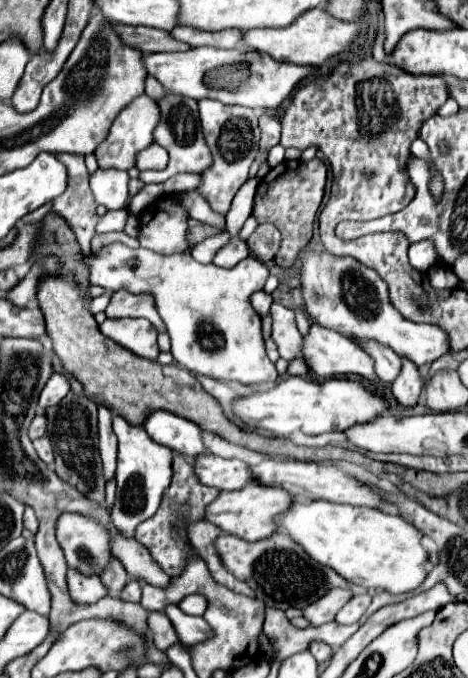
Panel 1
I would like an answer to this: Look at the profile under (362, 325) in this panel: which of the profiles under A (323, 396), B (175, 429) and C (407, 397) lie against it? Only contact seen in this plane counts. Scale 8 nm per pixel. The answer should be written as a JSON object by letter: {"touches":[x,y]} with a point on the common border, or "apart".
{"A":"apart","B":"apart","C":{"touches":[412,362]}}

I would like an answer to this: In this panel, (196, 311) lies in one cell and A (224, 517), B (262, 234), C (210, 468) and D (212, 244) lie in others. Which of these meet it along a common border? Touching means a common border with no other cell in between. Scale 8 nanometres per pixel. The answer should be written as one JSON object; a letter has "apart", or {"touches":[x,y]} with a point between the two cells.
{"A":"apart","B":{"touches":[259,258]},"C":"apart","D":{"touches":[198,260]}}

